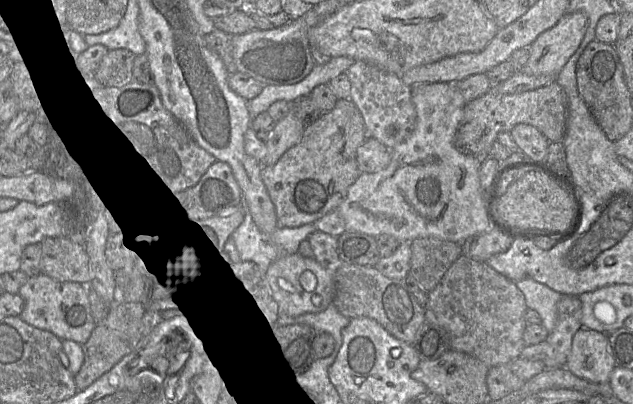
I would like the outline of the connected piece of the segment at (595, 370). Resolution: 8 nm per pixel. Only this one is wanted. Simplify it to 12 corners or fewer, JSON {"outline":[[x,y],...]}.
{"outline":[[607,334],[573,337],[566,367],[609,383],[616,364]]}

